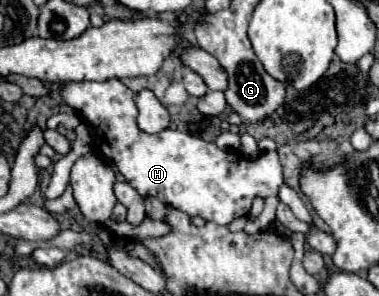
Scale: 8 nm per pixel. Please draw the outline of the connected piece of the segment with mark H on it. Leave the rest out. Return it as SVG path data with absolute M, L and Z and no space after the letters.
M109 79L101 83L81 81L81 83L63 83L61 89L63 101L73 107L93 129L93 151L101 155L107 163L111 163L125 181L141 195L141 197L157 197L159 201L187 213L189 217L197 215L205 221L213 221L217 225L229 225L237 217L245 217L251 209L255 197L277 197L279 187L283 185L283 169L277 157L277 151L265 151L257 159L243 157L241 153L223 151L211 141L203 141L195 135L177 131L177 129L163 129L161 133L149 135L137 127L137 107L135 107L135 93L125 87L119 79Z

